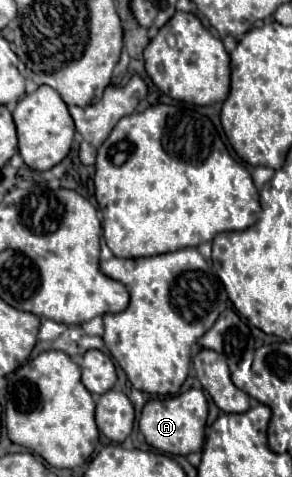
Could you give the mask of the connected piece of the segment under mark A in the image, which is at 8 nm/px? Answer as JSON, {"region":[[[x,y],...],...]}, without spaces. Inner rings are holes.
{"region":[[[189,389],[175,397],[165,399],[151,399],[139,419],[139,431],[145,435],[147,443],[159,451],[171,455],[189,455],[203,449],[205,439],[205,423],[207,423],[207,397],[201,389]]]}

